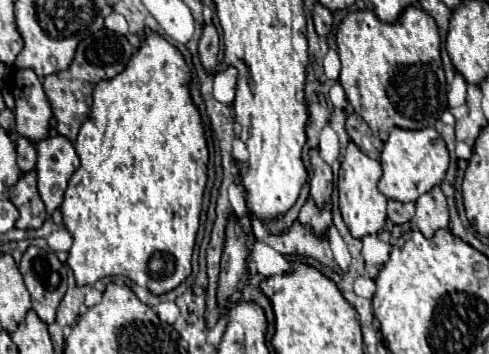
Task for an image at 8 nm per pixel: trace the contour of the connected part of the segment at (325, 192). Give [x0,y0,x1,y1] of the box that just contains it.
[308,147,332,205]

